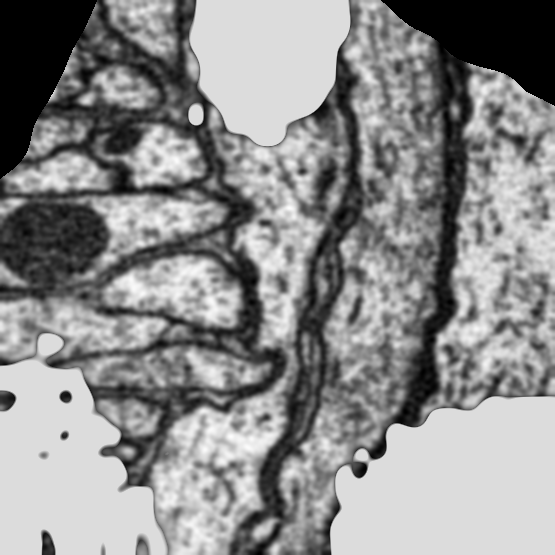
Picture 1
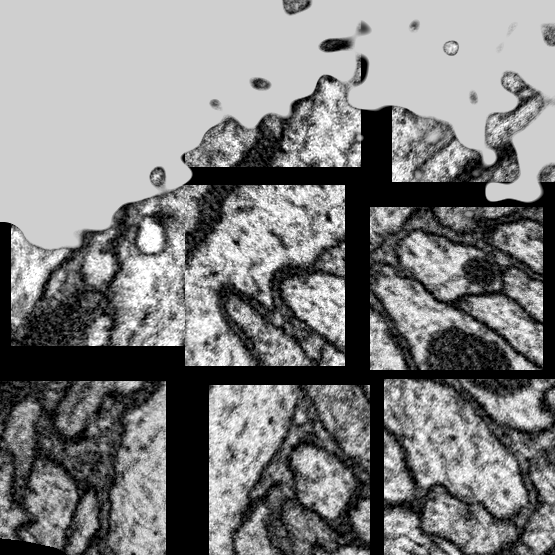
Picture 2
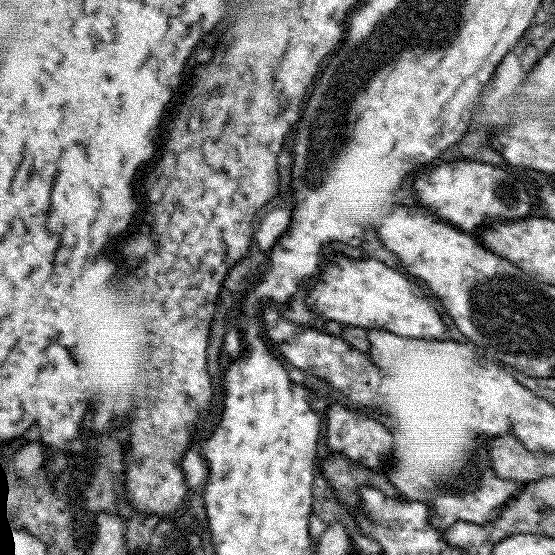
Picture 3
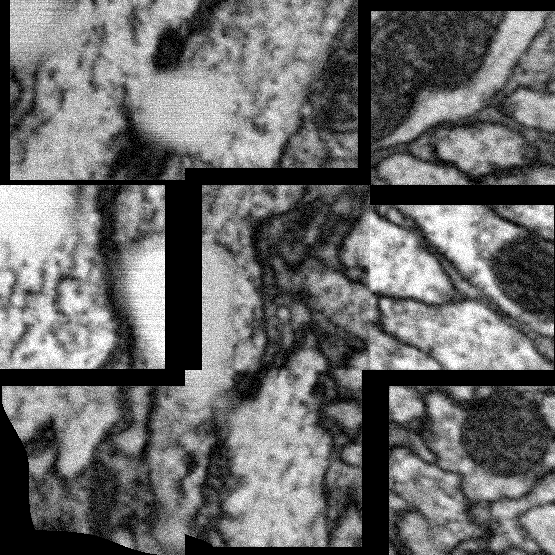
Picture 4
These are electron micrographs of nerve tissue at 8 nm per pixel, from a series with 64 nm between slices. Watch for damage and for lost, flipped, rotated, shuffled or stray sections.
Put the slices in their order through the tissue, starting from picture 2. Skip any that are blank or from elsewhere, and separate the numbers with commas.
2, 1, 3, 4

